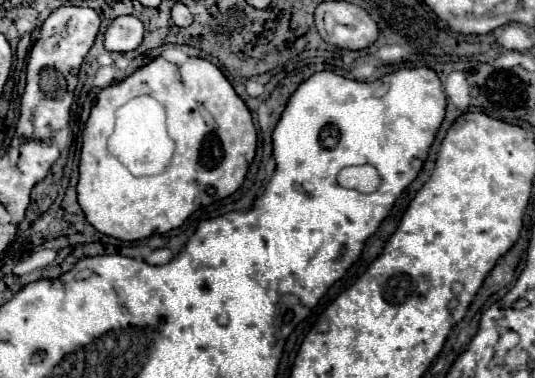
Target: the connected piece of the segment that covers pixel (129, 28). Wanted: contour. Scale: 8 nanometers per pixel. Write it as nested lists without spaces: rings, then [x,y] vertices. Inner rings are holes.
[[[135,16],[115,18],[105,32],[105,48],[111,52],[131,52],[143,42],[145,26]]]

